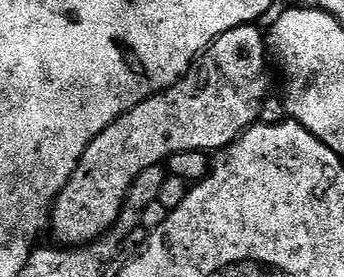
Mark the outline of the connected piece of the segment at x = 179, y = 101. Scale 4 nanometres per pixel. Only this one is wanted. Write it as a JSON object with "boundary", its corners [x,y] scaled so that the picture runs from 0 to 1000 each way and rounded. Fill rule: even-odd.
{"boundary":[[[730,87],[651,116],[651,130],[631,137],[593,191],[578,195],[573,224],[512,303],[352,412],[326,448],[314,448],[314,462],[302,462],[302,477],[291,477],[291,491],[279,491],[279,505],[267,505],[267,520],[256,520],[244,563],[233,563],[233,592],[221,592],[221,621],[209,621],[198,664],[186,664],[145,765],[140,830],[157,841],[154,870],[166,884],[183,895],[253,888],[311,845],[349,780],[372,679],[384,679],[395,635],[407,635],[419,606],[471,599],[506,552],[561,542],[642,549],[750,440],[756,390],[791,339],[791,238],[779,220],[773,141],[750,101]]]}

